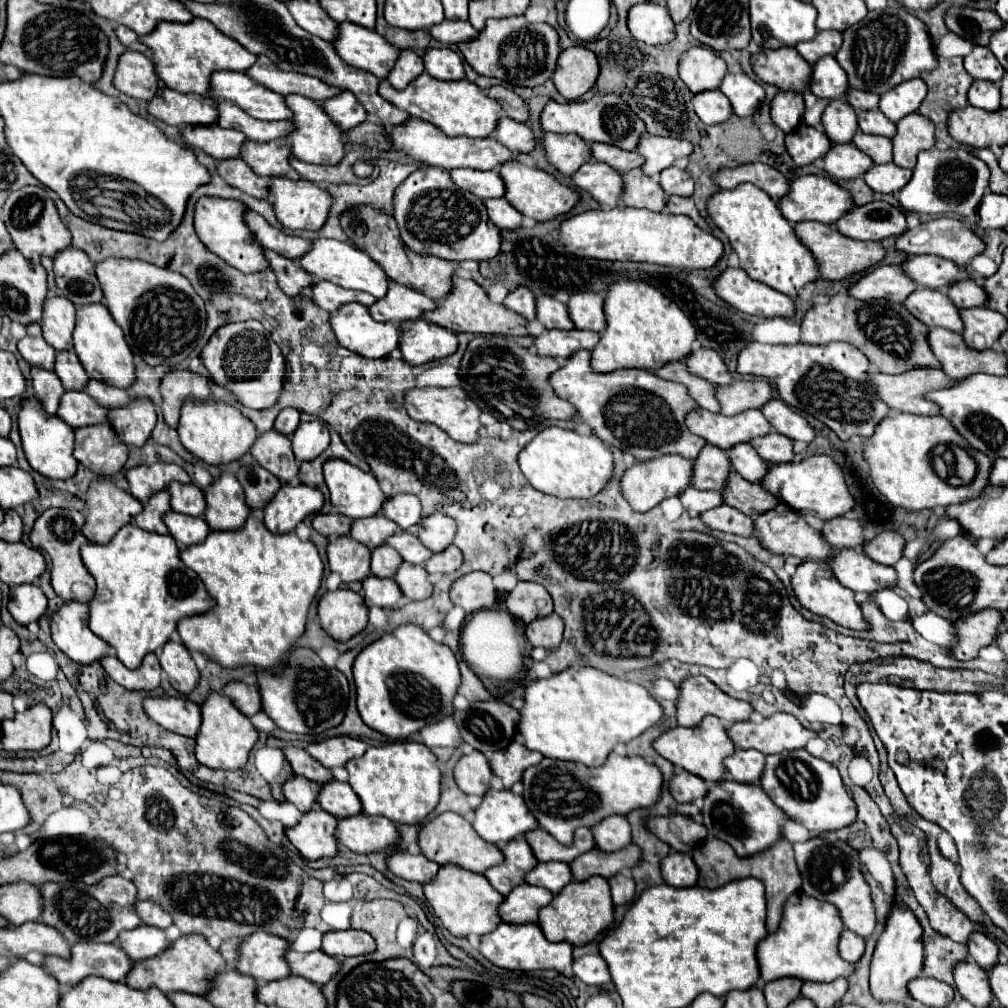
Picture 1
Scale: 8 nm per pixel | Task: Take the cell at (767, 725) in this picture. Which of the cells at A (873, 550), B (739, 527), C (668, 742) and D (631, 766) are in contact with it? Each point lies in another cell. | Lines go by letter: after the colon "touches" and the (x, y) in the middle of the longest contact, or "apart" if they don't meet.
A: apart
B: apart
C: touches (729, 736)
D: apart

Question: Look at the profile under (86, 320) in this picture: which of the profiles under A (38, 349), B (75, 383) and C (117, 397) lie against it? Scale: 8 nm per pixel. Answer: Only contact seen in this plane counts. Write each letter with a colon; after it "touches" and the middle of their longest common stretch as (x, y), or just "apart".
A: apart
B: touches (81, 364)
C: touches (108, 384)

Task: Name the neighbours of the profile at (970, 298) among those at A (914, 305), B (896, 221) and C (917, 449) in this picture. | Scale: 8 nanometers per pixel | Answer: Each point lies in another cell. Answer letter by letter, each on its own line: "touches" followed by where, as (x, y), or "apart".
A: touches (952, 300)
B: apart
C: apart

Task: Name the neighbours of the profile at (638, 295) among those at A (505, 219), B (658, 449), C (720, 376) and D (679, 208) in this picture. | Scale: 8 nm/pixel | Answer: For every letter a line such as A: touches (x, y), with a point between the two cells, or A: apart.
A: apart
B: touches (616, 370)
C: touches (690, 354)
D: apart

